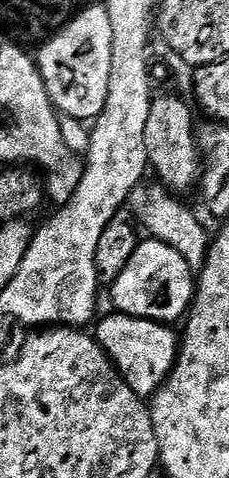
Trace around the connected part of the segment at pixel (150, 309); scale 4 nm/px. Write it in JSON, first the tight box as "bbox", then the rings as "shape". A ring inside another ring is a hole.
{"bbox":[108,238,196,325],"shape":[[[161,238],[143,239],[136,254],[132,254],[132,259],[128,261],[128,266],[124,266],[120,278],[116,278],[116,282],[108,288],[115,306],[118,307],[115,309],[121,315],[169,325],[173,325],[174,320],[181,321],[189,313],[194,303],[195,291],[196,276],[188,262],[184,262],[184,258],[180,258],[180,254]]]}

